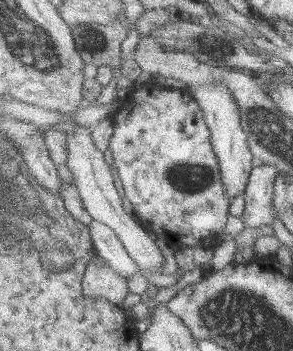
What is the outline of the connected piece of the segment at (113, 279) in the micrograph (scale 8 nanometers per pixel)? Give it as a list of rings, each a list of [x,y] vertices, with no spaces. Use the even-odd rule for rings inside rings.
[[[91,262],[86,270],[85,282],[83,282],[85,296],[87,298],[107,298],[113,304],[123,307],[123,302],[130,293],[127,278],[109,264],[99,267],[95,266],[95,262]]]

